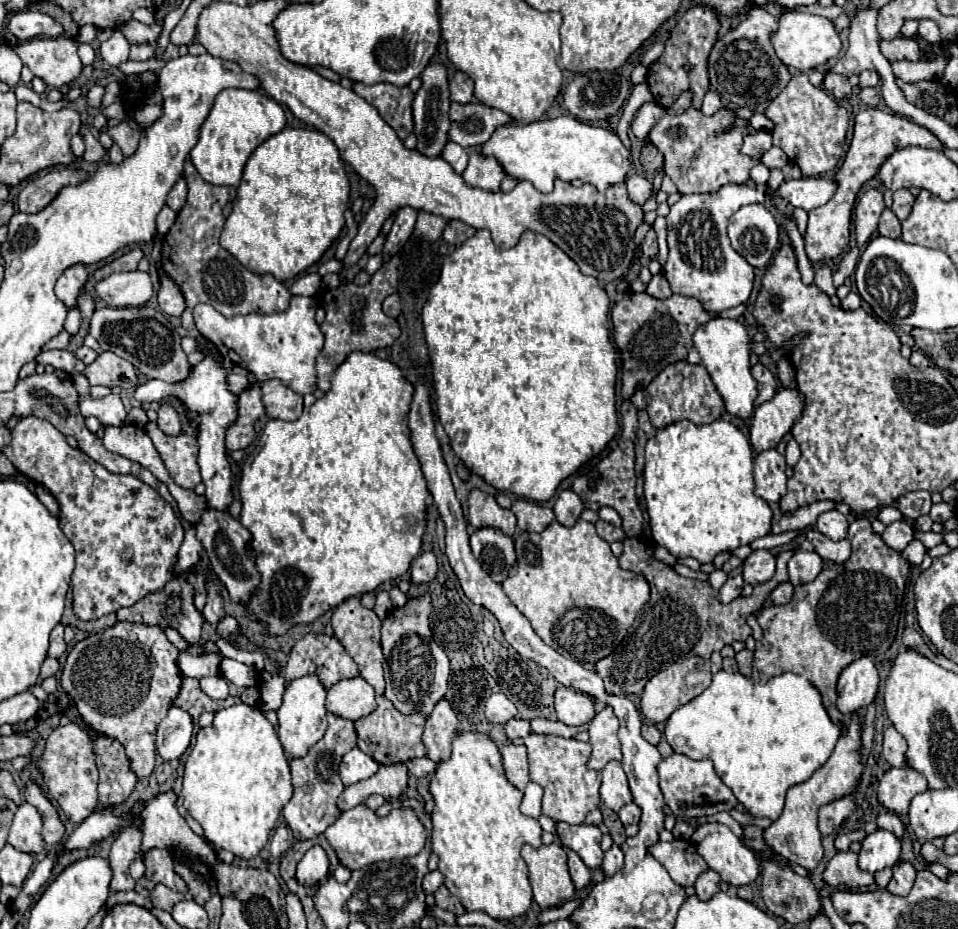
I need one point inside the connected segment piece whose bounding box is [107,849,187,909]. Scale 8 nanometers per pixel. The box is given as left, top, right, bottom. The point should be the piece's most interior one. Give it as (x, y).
(159, 864)

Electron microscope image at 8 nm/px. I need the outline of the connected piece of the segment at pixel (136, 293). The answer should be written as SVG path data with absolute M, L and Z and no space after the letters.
M143 271L113 273L95 285L97 295L111 307L141 307L151 295L151 279Z

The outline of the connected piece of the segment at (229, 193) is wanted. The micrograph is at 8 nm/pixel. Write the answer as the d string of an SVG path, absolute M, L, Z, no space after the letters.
M187 159L183 177L189 185L189 195L185 207L177 213L175 225L163 237L163 269L181 287L187 307L181 315L183 329L195 329L193 307L197 303L207 303L223 317L247 315L247 313L277 313L289 307L291 293L269 273L255 273L239 263L227 249L219 245L219 235L225 217L221 209L235 199L235 187L217 187L201 179L195 165Z

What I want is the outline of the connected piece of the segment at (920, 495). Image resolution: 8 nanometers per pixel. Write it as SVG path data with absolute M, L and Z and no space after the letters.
M911 491L911 493L905 493L897 499L897 509L911 519L927 515L931 505L933 505L933 501L931 501L929 491Z

